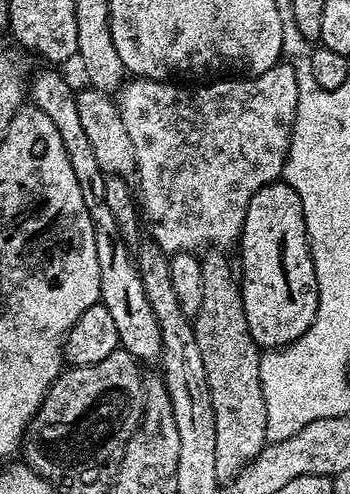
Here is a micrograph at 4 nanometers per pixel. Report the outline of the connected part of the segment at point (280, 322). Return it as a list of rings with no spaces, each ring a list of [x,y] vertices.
[[[280,179],[274,181],[272,185],[261,187],[261,191],[257,191],[253,199],[249,199],[243,231],[237,242],[238,249],[240,255],[243,256],[241,288],[249,331],[255,342],[264,350],[282,349],[283,346],[296,341],[301,335],[305,335],[305,331],[309,331],[317,315],[319,302],[317,275],[313,271],[313,259],[307,242],[301,199],[297,199],[297,191],[293,191],[293,187],[289,187],[286,181]]]

